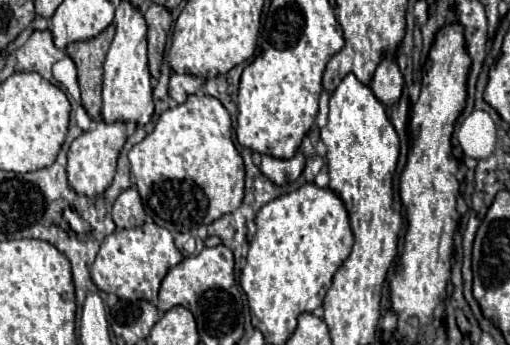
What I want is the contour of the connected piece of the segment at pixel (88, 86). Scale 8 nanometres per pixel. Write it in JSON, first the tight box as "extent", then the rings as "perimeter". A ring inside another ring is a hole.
{"extent":[67,24,115,120],"perimeter":[[[111,24],[99,36],[87,42],[71,42],[67,54],[77,66],[77,80],[81,88],[81,104],[91,120],[101,120],[101,82],[103,82],[103,62],[109,44],[115,36],[115,26]]]}

